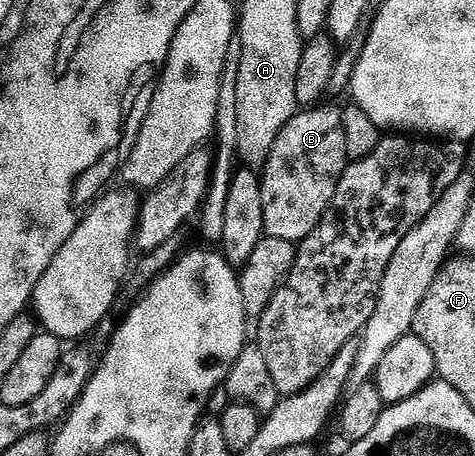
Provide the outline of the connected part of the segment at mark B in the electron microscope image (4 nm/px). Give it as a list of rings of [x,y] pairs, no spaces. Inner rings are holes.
[[[320,104],[303,108],[277,138],[275,149],[262,173],[266,237],[302,244],[318,231],[332,209],[339,181],[349,165],[343,110]]]

